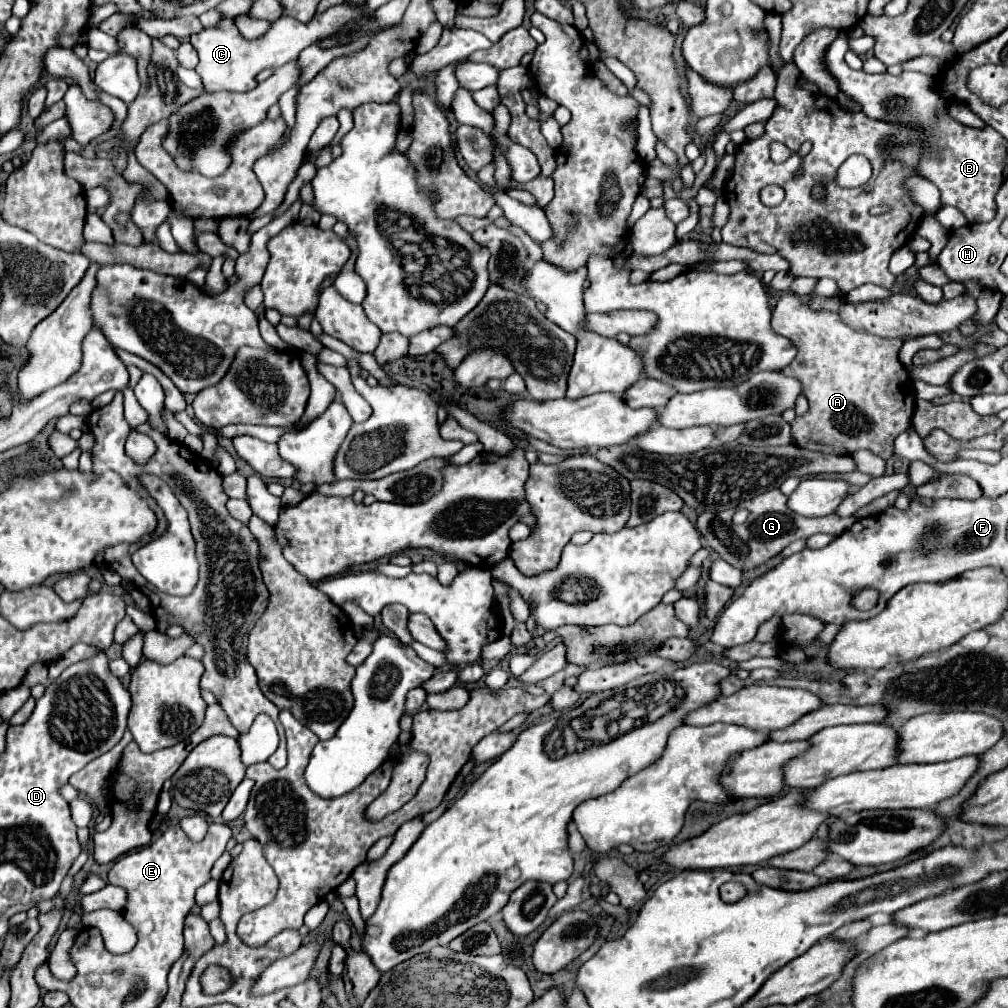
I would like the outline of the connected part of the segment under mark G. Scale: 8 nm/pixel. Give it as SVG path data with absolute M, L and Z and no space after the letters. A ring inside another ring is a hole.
M774 488L774 490L758 494L752 500L746 500L740 504L740 508L750 510L750 518L744 524L740 524L740 526L728 524L728 522L732 522L734 510L724 510L724 512L702 512L698 516L696 528L698 528L700 536L704 536L708 548L714 550L724 562L728 562L730 566L734 566L738 570L750 570L750 568L756 568L756 566L764 564L766 560L774 558L790 542L794 542L798 538L808 538L817 533L840 536L849 530L856 521L853 517L840 518L834 513L824 517L804 518L804 516L790 512L786 506L786 500L788 498L778 488Z

